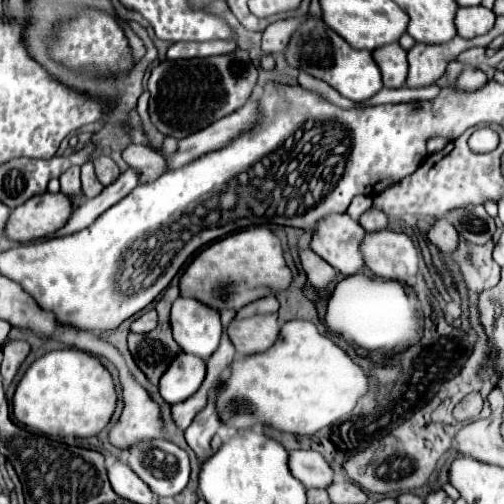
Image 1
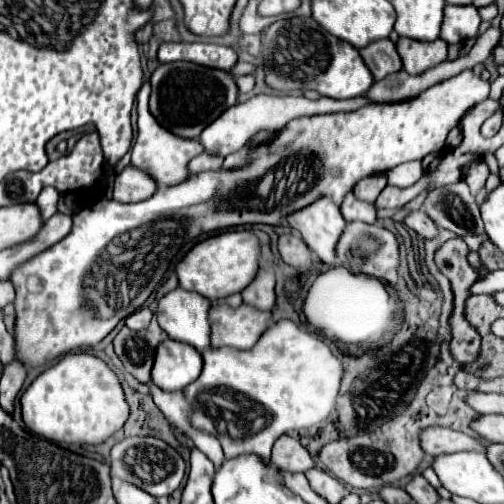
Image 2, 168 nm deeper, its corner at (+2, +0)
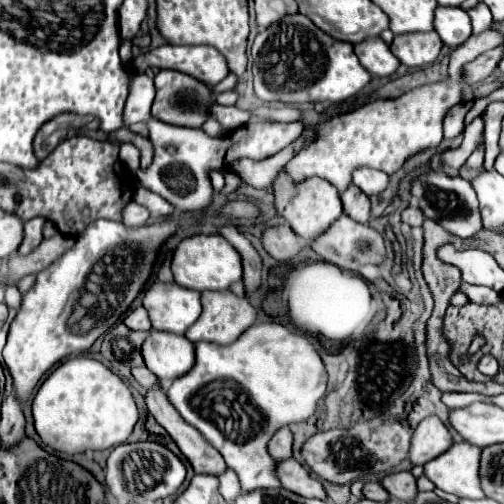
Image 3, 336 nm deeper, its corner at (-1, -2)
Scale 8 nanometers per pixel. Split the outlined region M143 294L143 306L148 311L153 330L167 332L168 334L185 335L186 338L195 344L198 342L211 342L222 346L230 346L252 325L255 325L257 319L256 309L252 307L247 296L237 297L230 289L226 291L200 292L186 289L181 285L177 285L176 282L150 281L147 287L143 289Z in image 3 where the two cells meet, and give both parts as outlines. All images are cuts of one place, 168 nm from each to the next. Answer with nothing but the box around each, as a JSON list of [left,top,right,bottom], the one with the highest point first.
[[143,281,202,335],[186,291,256,346]]

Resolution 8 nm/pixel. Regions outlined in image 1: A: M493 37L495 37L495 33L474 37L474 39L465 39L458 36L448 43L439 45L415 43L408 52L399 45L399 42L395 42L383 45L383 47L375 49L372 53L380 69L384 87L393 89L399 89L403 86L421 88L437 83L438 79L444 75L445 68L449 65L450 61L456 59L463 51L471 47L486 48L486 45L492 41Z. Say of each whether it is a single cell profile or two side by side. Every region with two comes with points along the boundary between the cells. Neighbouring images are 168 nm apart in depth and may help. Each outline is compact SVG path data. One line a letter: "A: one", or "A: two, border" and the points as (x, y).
A: two, border (408, 52), (406, 55), (408, 67), (407, 76), (404, 80), (405, 85)

